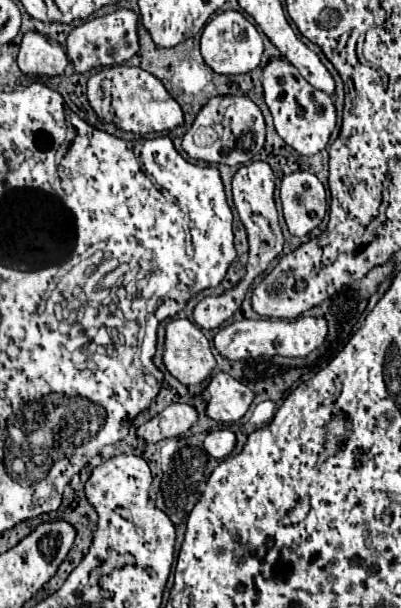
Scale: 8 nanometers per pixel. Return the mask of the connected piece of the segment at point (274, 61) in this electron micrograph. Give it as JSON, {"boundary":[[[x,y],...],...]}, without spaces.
{"boundary":[[[271,57],[267,65],[263,67],[263,77],[261,77],[263,93],[265,93],[265,103],[273,115],[273,123],[281,139],[291,145],[295,151],[301,155],[313,155],[325,149],[331,131],[335,129],[335,107],[333,101],[327,93],[315,89],[309,85],[299,71],[283,57]]]}

